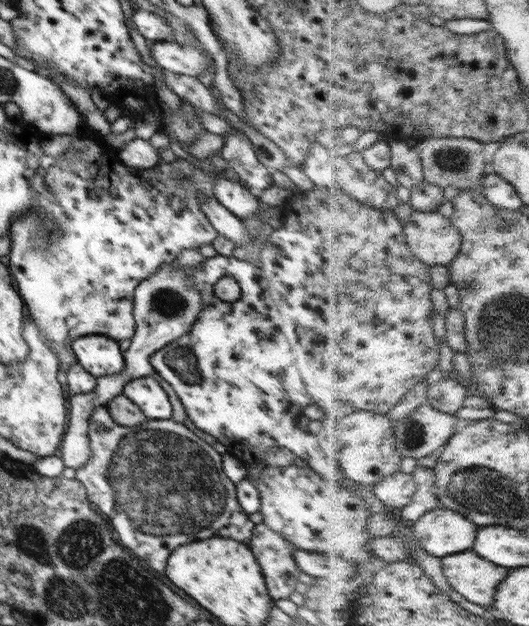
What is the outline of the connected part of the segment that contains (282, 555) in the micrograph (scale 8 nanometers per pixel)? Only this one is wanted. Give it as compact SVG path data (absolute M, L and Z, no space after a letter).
M262 523L256 524L251 534L252 537L248 547L253 551L261 567L270 598L275 601L310 597L305 588L301 585L300 577L303 576L303 574L298 570L296 561L293 558L293 551L296 548L295 545Z

